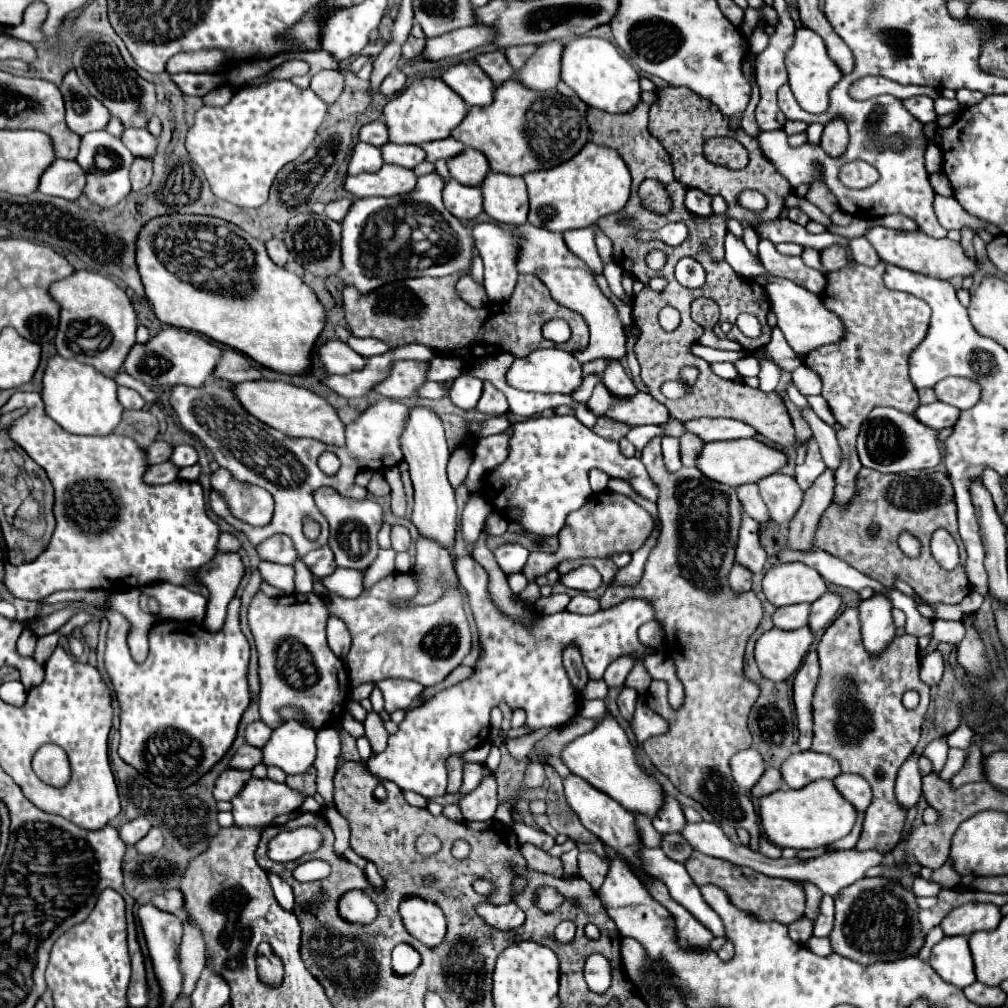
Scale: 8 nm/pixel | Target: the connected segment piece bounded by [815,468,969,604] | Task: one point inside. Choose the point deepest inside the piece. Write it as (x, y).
(921, 505)

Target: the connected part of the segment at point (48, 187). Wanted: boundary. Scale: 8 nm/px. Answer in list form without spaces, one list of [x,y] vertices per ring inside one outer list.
[[[53,160],[51,168],[47,168],[47,172],[43,172],[37,190],[47,196],[75,200],[81,196],[83,186],[85,186],[85,174],[77,162]]]

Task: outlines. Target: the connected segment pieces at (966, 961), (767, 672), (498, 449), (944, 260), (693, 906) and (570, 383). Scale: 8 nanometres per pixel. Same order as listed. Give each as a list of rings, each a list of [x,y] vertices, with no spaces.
[[[945,936],[931,948],[929,964],[945,982],[957,988],[967,988],[977,980],[965,936]]]
[[[807,626],[791,632],[771,628],[755,644],[755,662],[767,680],[783,682],[797,672],[811,642],[813,634]]]
[[[511,430],[479,440],[479,444],[475,446],[473,464],[471,464],[469,474],[465,478],[465,486],[471,492],[475,492],[479,488],[479,478],[485,472],[489,472],[491,468],[497,468],[499,464],[503,464],[503,460],[507,460],[509,440],[511,440]]]
[[[871,226],[865,232],[865,238],[871,242],[871,246],[875,248],[875,252],[879,254],[879,258],[887,264],[911,270],[911,272],[919,272],[931,278],[939,278],[939,280],[951,280],[953,276],[975,276],[981,270],[981,262],[977,258],[969,258],[963,252],[961,242],[953,242],[949,238],[931,238],[923,232],[899,232],[893,228],[885,228],[885,226]]]
[[[643,848],[643,866],[653,876],[659,876],[667,884],[669,894],[681,906],[685,906],[705,928],[709,928],[715,936],[725,936],[725,928],[719,914],[703,900],[697,884],[691,880],[691,876],[687,876],[683,864],[667,858],[663,850]]]
[[[549,348],[549,350],[535,350],[529,356],[515,358],[511,368],[507,370],[507,384],[523,390],[523,392],[561,392],[561,394],[571,394],[573,390],[579,388],[581,384],[581,364],[565,350],[559,348]]]

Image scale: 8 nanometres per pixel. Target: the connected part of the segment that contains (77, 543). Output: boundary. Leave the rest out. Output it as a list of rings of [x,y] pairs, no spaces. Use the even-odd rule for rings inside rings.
[[[15,392],[3,408],[27,408],[33,404],[21,418],[13,420],[7,428],[7,436],[21,446],[49,476],[55,492],[53,516],[55,516],[55,532],[51,536],[45,552],[21,566],[5,564],[3,584],[5,588],[21,600],[41,600],[43,596],[57,590],[106,590],[108,580],[123,580],[135,574],[137,586],[149,586],[155,582],[169,582],[177,586],[195,584],[199,586],[199,570],[217,554],[219,526],[207,516],[203,488],[199,482],[175,480],[171,484],[153,486],[145,484],[143,476],[149,468],[145,448],[139,448],[135,440],[129,436],[75,436],[65,432],[57,422],[53,422],[45,410],[43,400],[37,392]]]

